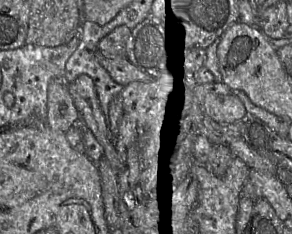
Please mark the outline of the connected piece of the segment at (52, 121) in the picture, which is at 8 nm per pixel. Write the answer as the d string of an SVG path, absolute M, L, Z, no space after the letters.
M63 79L52 80L48 86L47 123L51 129L66 133L71 127L78 126L80 115L68 90L68 83Z

